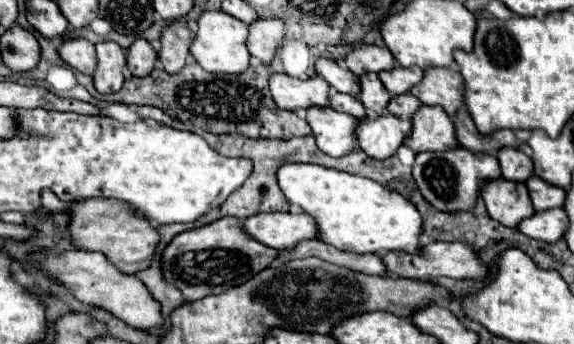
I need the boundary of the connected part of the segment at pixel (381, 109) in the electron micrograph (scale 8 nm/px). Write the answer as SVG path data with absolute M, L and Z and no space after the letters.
M377 74L361 76L361 102L371 114L385 114L387 102L391 102L391 94L387 94L387 88L379 82Z

